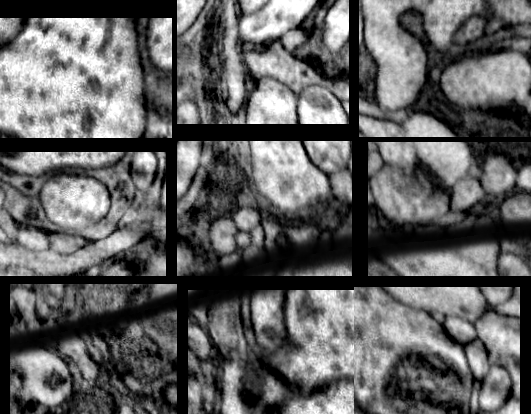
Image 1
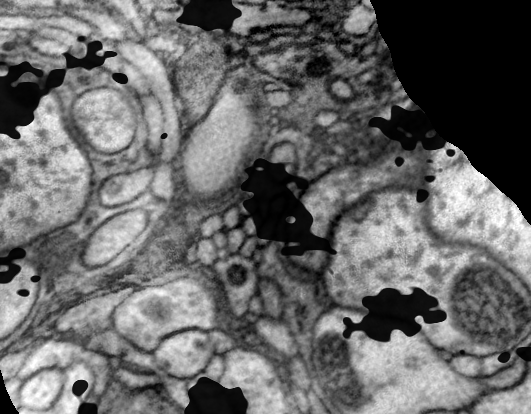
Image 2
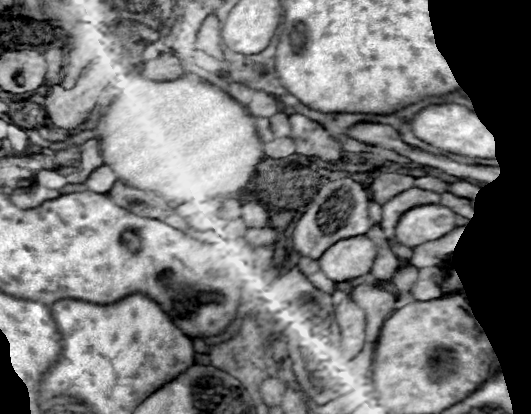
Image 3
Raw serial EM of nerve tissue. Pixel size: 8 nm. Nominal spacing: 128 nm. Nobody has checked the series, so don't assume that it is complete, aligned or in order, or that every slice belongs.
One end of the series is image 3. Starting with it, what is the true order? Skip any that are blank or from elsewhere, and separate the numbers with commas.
3, 2, 1

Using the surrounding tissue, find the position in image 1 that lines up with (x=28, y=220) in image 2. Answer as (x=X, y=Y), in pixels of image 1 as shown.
(x=129, y=82)

